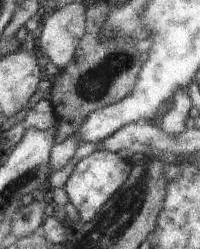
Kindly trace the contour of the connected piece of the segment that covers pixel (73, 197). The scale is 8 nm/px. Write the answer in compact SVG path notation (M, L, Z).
M96 150L82 160L78 160L74 171L71 172L64 186L69 203L72 203L80 215L82 223L90 221L102 205L120 190L133 169L129 160L122 159L118 154L103 150Z

